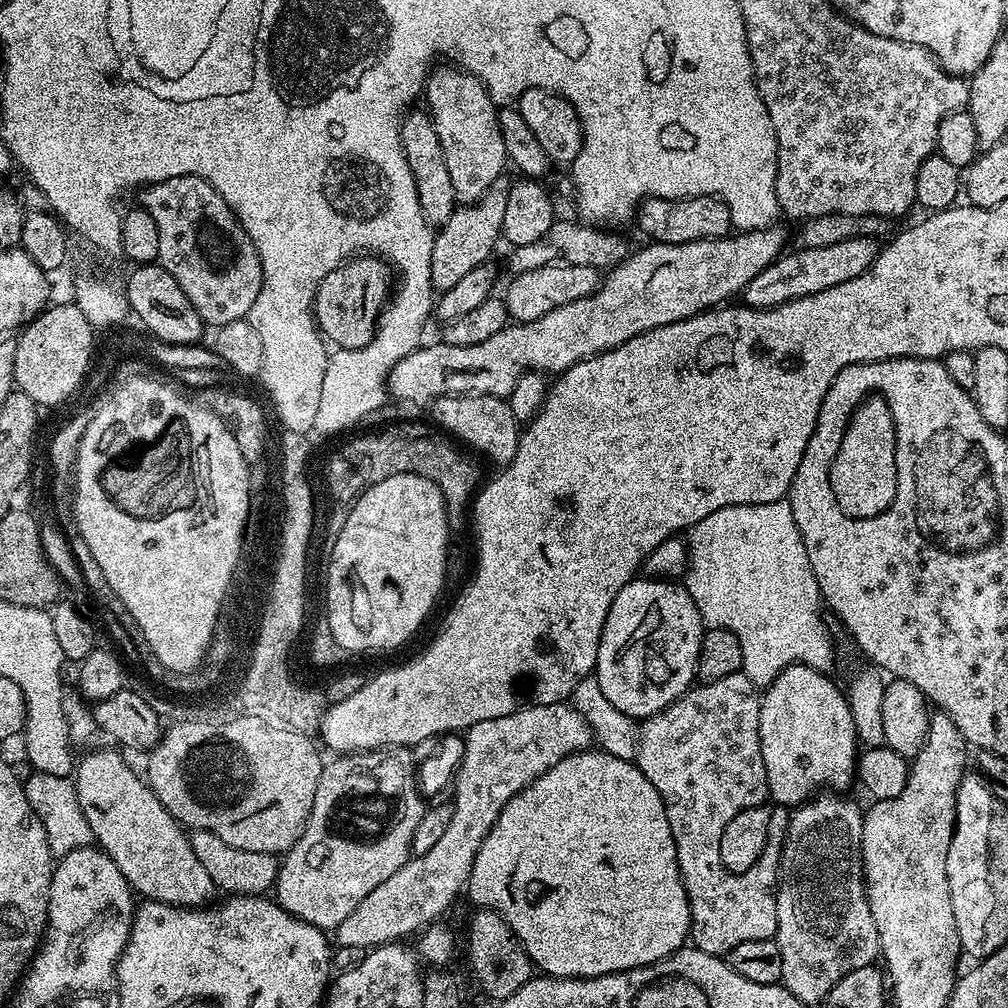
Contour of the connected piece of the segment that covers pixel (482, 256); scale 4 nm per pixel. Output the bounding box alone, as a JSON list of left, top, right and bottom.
[431,179,506,292]

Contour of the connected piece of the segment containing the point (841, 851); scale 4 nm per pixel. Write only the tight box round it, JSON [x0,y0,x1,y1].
[774,794,880,1006]

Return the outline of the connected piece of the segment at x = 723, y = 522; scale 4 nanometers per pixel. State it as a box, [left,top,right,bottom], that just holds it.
[682,499,836,690]

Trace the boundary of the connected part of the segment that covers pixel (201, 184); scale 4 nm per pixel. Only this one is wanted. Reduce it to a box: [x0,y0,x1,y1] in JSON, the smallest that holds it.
[142,176,266,326]

